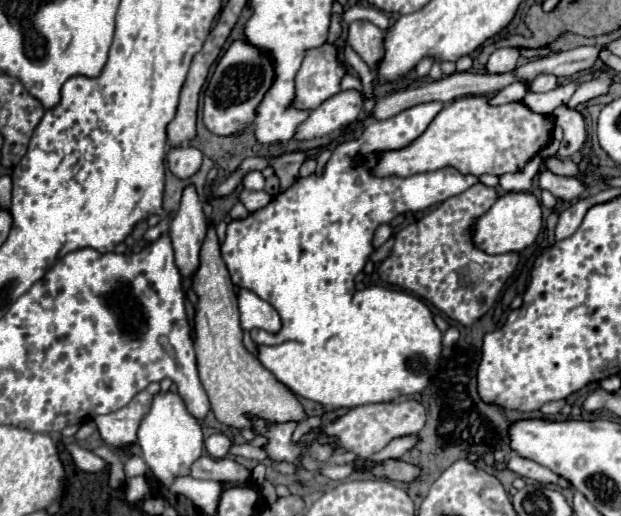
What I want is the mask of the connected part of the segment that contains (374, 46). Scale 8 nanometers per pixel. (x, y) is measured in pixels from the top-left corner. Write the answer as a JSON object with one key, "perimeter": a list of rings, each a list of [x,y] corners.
{"perimeter":[[[358,20],[348,26],[348,44],[354,52],[376,70],[384,58],[384,32],[368,20]]]}

